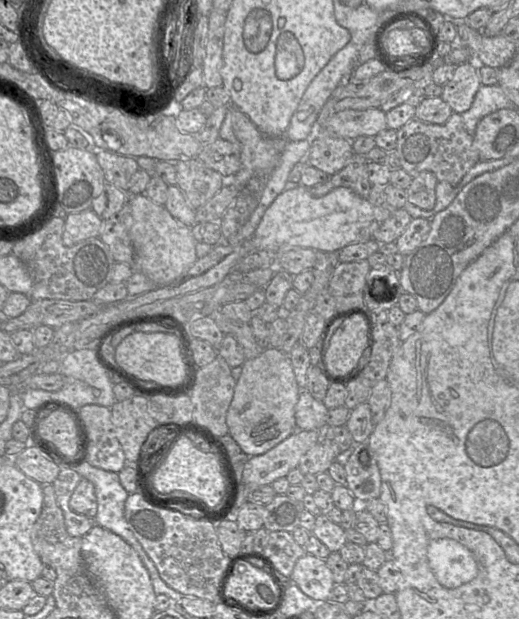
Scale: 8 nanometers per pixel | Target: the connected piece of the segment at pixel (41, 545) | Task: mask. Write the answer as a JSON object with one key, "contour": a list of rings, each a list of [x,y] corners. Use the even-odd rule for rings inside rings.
{"contour":[[[53,485],[42,486],[42,511],[34,524],[31,541],[34,550],[40,556],[43,563],[42,577],[54,582],[57,573],[49,562],[49,554],[51,554],[51,549],[53,549],[55,544],[64,541],[69,535],[65,527],[63,511],[57,504]]]}

